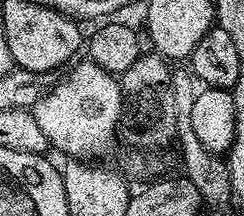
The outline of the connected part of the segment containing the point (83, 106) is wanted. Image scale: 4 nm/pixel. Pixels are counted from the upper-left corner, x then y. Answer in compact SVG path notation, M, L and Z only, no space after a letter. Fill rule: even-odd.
M90 60L82 61L83 62L76 61L74 65L70 67L70 70L72 69L71 75L69 75L68 78L60 84L60 86L59 83L52 85L51 89L48 90L46 94L44 94L40 102L36 104L35 107L33 107L33 113L35 115L35 119L37 120L37 124L40 125L41 132L45 132L48 143L50 143L54 149L56 146L56 148L59 149L61 153L68 154L66 157L71 160L79 160L84 156L91 156L87 154L99 154L102 152L102 150L109 149L110 146L114 144L115 138L117 142L117 131L119 128L119 123L123 117L123 88L120 79L116 77L116 75L105 72L105 68L97 68L97 64L93 64Z

